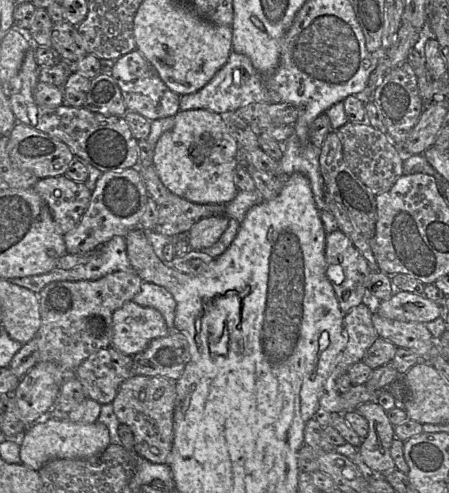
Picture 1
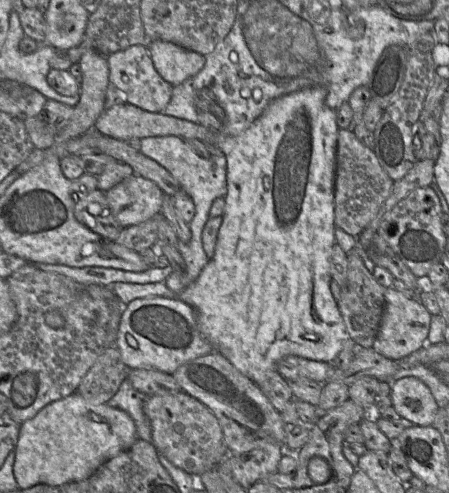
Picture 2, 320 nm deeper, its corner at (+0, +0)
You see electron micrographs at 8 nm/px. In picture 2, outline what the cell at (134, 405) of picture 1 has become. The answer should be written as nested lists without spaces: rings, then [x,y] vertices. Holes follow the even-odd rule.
[[[185,392],[147,396],[144,414],[150,421],[152,445],[174,466],[191,476],[199,476],[222,462],[229,451],[216,417]]]

